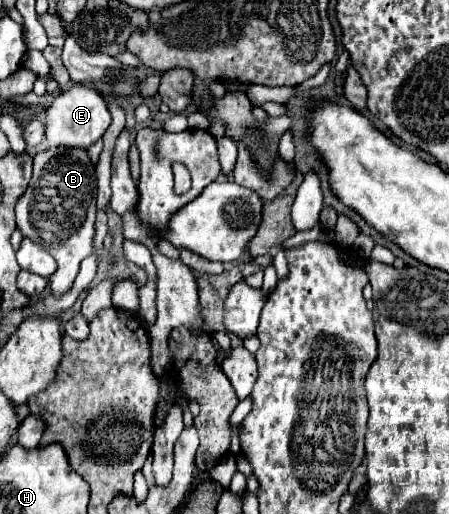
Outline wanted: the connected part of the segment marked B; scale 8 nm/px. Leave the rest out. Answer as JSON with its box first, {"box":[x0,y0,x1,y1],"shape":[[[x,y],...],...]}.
{"box":[16,148,96,296],"shape":[[[50,148],[34,156],[34,174],[28,192],[16,204],[18,230],[44,246],[58,262],[56,274],[50,276],[54,296],[70,290],[80,262],[90,256],[96,220],[96,172],[86,150],[80,148]]]}

